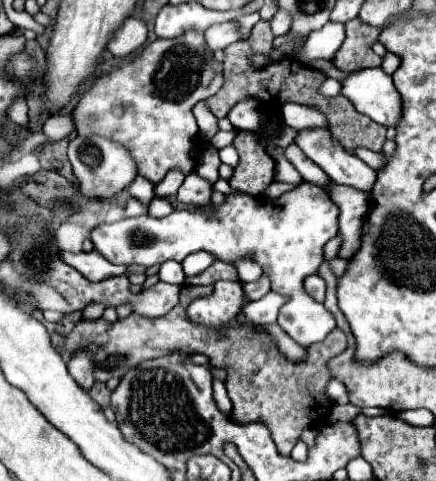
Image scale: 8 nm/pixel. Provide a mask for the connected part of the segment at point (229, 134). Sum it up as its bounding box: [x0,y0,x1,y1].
[210,128,238,150]

